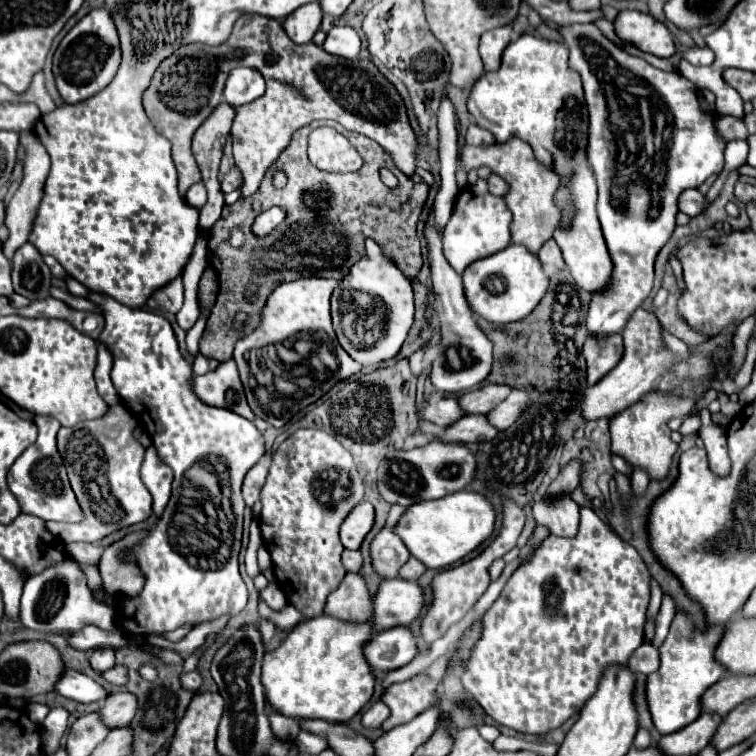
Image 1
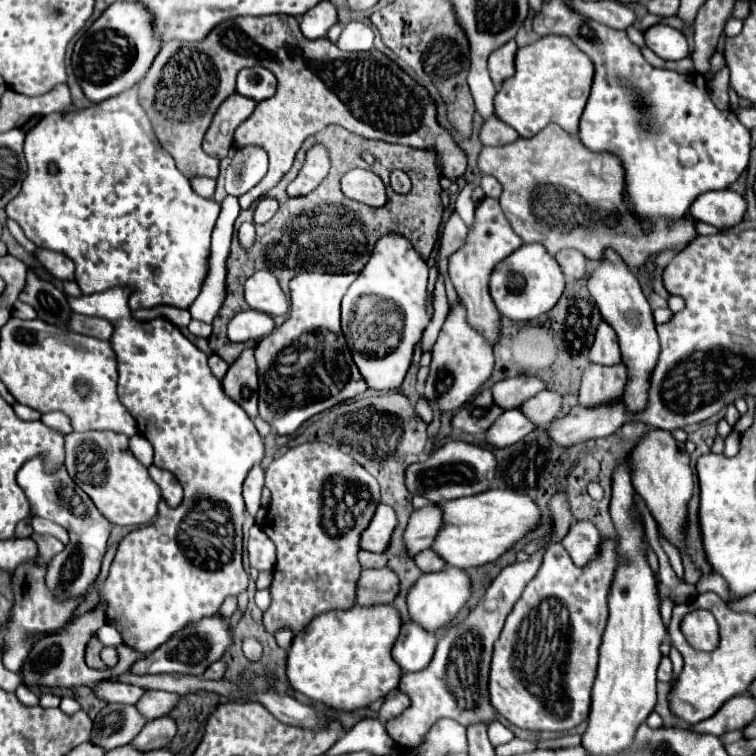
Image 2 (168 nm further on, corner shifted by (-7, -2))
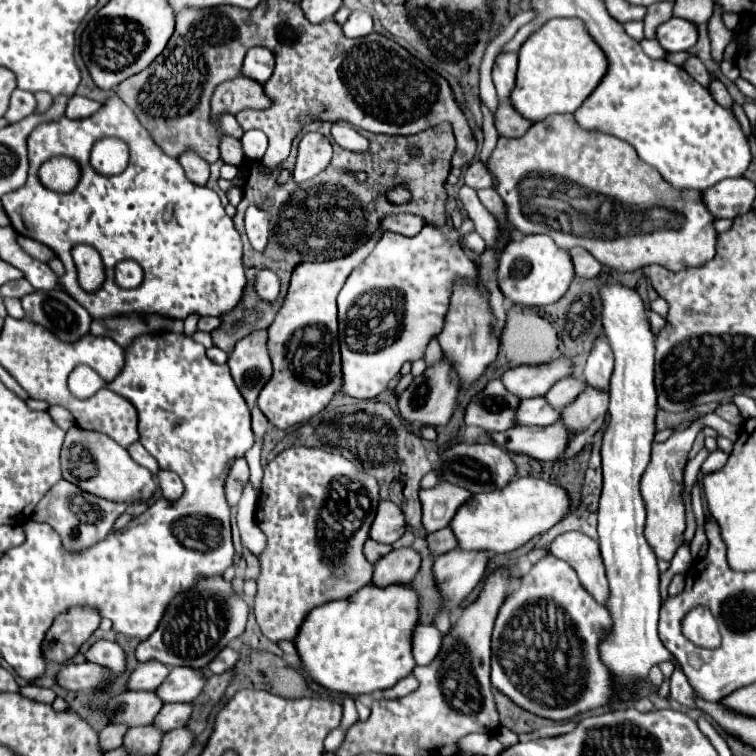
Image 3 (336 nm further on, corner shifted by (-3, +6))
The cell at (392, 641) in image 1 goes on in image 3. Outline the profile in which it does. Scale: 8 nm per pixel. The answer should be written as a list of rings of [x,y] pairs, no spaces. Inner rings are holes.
[[[426,624],[416,626],[412,638],[412,652],[418,666],[430,664],[440,652],[440,646],[442,646],[442,634],[438,632],[436,626],[426,626]]]

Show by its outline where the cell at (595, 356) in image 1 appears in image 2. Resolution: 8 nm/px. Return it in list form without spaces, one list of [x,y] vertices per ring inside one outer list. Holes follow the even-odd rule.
[[[590,362],[582,376],[580,404],[596,406],[596,404],[612,402],[622,394],[626,386],[626,378],[628,378],[628,368],[624,366],[624,362],[618,362],[614,366]]]

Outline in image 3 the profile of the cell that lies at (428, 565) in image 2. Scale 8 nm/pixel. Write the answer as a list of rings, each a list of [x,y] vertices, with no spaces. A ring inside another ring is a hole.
[[[450,526],[428,534],[426,540],[428,540],[428,548],[432,548],[432,552],[436,552],[436,554],[444,554],[444,552],[454,550],[458,546],[458,540],[456,540],[456,536],[454,536]]]

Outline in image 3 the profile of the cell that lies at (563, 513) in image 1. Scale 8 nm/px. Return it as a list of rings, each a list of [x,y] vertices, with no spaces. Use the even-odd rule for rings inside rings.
[[[566,532],[558,536],[550,544],[550,552],[568,562],[576,574],[584,590],[594,596],[594,600],[602,606],[608,602],[608,580],[604,574],[604,564],[600,558],[598,542],[592,540],[590,536],[584,536],[580,532]]]

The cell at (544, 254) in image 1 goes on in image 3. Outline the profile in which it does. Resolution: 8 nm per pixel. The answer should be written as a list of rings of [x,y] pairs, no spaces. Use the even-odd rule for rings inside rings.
[[[572,248],[570,256],[574,260],[576,276],[580,276],[580,278],[594,278],[594,276],[600,274],[602,266],[600,266],[600,262],[594,256],[590,256],[588,250],[584,250],[584,248]]]

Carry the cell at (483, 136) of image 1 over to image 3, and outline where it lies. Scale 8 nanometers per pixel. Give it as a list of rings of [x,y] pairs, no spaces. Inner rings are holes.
[[[502,102],[498,106],[498,112],[496,112],[496,130],[500,136],[506,136],[506,138],[520,138],[528,132],[528,128],[532,126],[534,122],[520,116],[514,106],[510,102]]]

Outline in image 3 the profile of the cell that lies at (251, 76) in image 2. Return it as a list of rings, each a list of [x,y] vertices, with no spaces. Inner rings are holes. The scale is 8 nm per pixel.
[[[262,46],[250,48],[246,58],[244,58],[242,74],[260,82],[260,84],[264,84],[264,82],[268,82],[268,78],[274,72],[274,62],[276,62],[274,54],[268,48],[262,48]]]

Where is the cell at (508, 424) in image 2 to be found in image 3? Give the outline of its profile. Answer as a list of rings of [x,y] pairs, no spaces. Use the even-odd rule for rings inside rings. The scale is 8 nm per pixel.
[[[528,398],[522,400],[520,412],[516,414],[520,424],[536,424],[536,426],[552,426],[560,418],[560,410],[552,408],[544,398]]]

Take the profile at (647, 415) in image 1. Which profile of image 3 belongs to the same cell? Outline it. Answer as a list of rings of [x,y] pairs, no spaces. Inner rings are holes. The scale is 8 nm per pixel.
[[[712,412],[710,420],[706,416],[698,418],[688,430],[672,434],[662,444],[656,444],[656,442],[652,444],[652,460],[650,460],[650,464],[644,472],[644,480],[642,480],[642,486],[640,486],[644,502],[646,502],[646,510],[648,510],[648,520],[646,520],[646,530],[644,532],[646,532],[646,540],[648,540],[650,548],[654,550],[654,554],[660,560],[666,560],[666,562],[670,562],[674,558],[676,550],[684,542],[682,534],[684,534],[684,528],[686,528],[686,518],[684,518],[684,504],[682,504],[682,498],[680,498],[682,472],[684,472],[684,466],[686,466],[686,460],[688,460],[688,452],[694,444],[694,438],[706,426],[714,428],[722,436],[728,436],[732,442],[738,438],[738,428]]]

